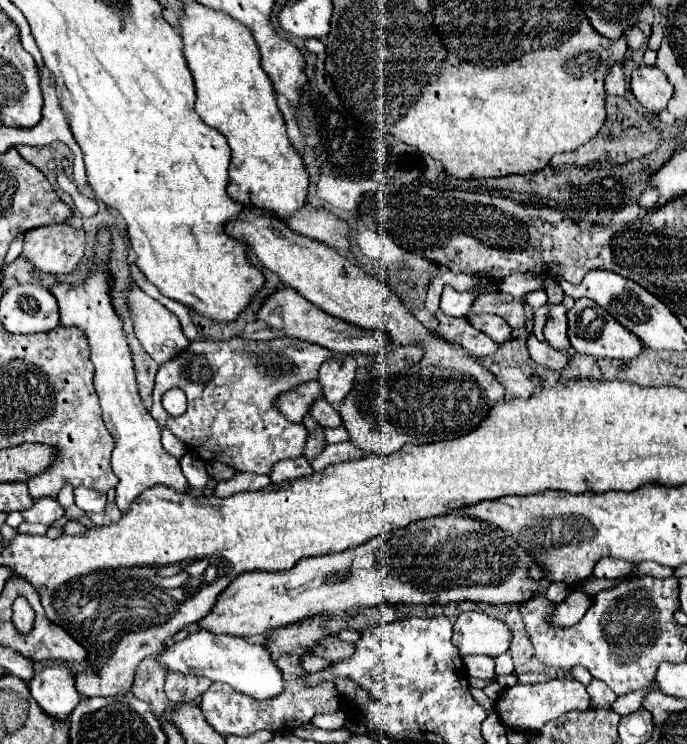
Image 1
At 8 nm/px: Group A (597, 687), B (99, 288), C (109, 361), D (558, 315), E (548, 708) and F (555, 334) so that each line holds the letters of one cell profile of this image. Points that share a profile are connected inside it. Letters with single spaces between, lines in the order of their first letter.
A
B C
D F
E

